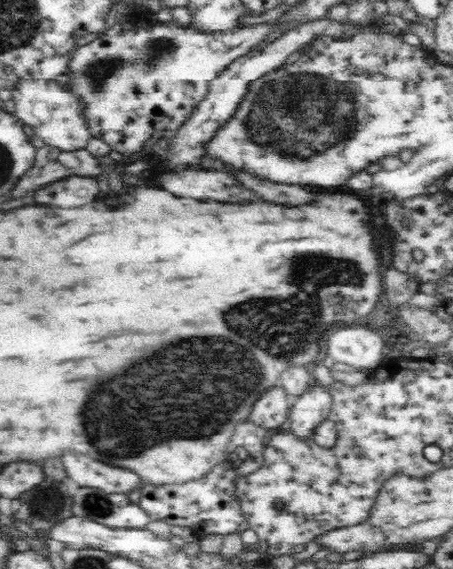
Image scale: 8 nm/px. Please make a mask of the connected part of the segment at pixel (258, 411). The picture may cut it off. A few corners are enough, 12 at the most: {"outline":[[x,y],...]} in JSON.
{"outline":[[270,385],[248,418],[275,431],[287,425],[293,397]]}

